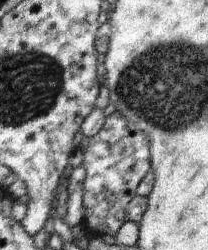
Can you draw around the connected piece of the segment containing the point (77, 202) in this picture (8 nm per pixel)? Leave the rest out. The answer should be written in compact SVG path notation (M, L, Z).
M80 165L78 169L72 171L72 177L70 177L70 183L68 183L68 201L66 201L66 217L64 217L64 223L74 229L76 225L82 225L86 219L86 207L84 207L84 181L88 179L88 171L84 165Z

